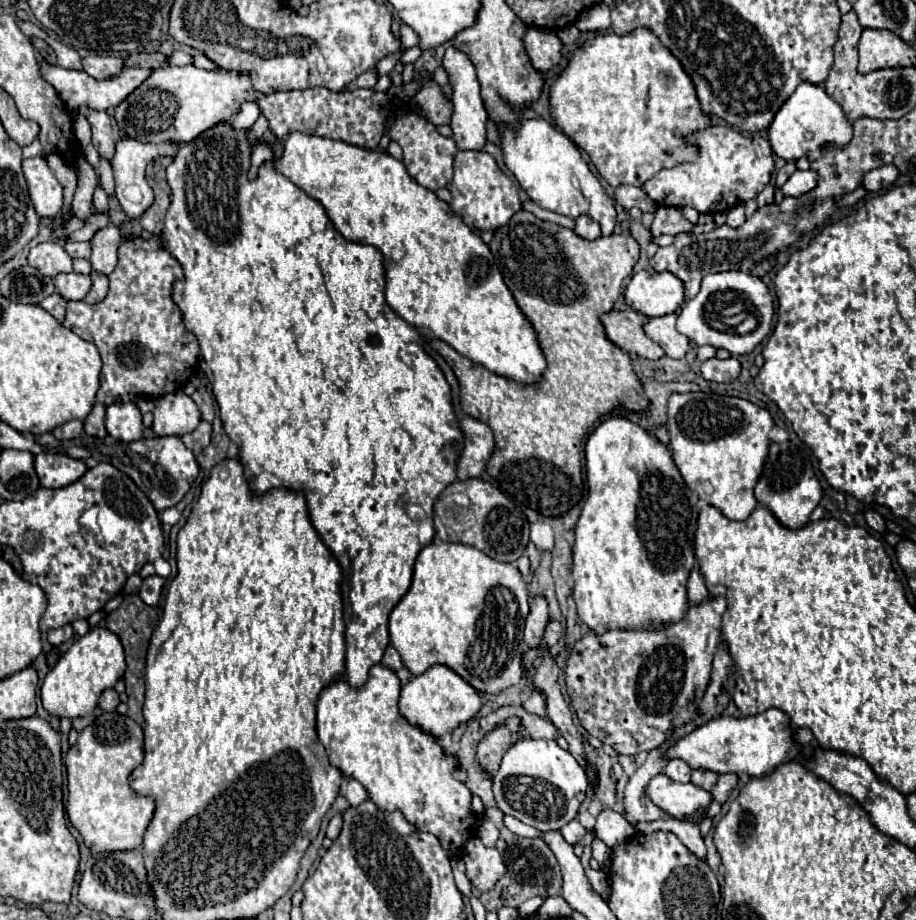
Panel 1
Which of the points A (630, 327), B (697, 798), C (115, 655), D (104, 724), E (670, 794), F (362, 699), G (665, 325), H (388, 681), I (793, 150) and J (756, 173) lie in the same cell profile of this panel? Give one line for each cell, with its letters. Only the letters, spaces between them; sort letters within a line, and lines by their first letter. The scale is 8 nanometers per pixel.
A
B E
C
D
F H
G
I
J

